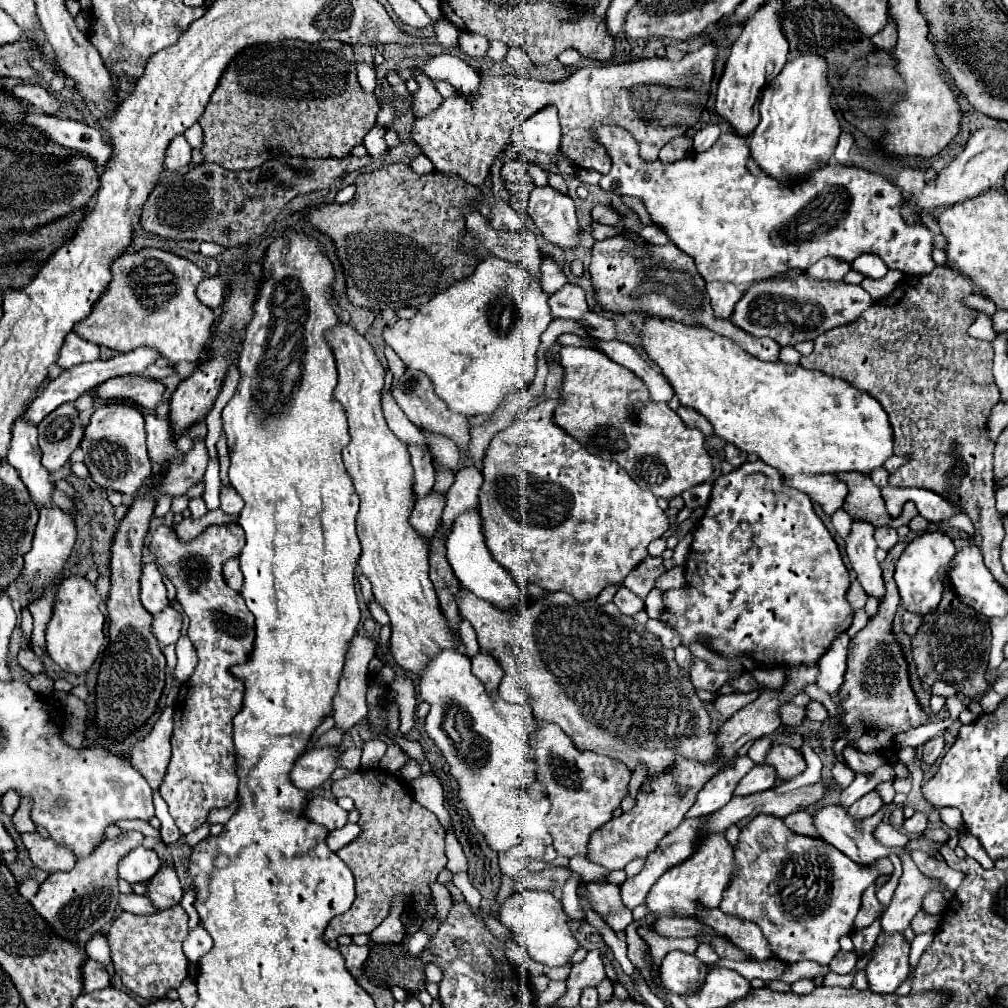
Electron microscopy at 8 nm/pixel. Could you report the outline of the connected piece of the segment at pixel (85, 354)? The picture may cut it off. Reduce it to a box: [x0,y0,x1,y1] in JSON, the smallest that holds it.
[58,332,100,368]

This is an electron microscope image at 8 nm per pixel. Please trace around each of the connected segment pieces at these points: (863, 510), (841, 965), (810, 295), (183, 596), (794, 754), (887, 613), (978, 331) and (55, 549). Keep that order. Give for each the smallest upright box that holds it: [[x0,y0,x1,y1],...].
[[836,472,918,528],[830,950,858,974],[730,274,872,346],[150,522,256,836],[766,744,806,780],[840,542,930,756],[968,312,996,342],[22,504,76,598]]

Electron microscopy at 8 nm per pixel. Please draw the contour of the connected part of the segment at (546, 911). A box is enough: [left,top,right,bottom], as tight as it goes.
[498,890,578,966]

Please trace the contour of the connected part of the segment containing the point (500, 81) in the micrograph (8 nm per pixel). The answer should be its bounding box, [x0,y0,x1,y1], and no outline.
[410,44,716,186]

